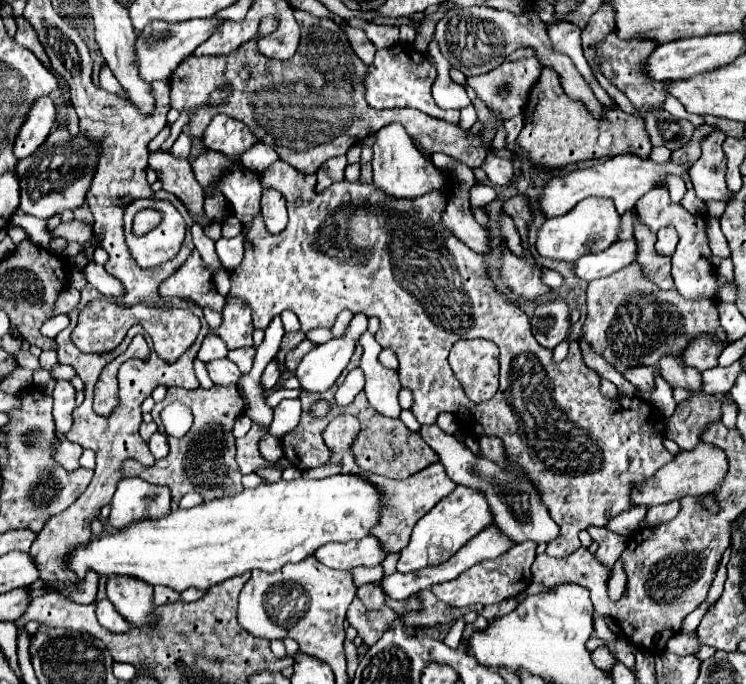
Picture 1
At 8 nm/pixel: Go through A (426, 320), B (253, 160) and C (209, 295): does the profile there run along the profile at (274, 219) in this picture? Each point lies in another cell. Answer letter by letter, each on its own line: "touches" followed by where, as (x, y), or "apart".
A: touches (286, 211)
B: apart
C: apart

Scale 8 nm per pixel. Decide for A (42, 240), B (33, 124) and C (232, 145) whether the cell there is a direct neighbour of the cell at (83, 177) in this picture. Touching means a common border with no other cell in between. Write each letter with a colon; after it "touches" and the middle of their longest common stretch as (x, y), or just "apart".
A: touches (32, 214)
B: touches (40, 146)
C: apart

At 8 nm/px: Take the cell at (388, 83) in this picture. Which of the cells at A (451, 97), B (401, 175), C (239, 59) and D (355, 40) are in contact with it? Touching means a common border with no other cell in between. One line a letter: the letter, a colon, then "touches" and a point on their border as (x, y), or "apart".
A: touches (433, 83)
B: apart
C: touches (401, 107)
D: touches (373, 58)

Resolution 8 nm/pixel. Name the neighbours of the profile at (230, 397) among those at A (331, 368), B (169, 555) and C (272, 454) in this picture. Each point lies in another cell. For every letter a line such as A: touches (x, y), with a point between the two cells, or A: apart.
A: apart
B: touches (224, 497)
C: apart

